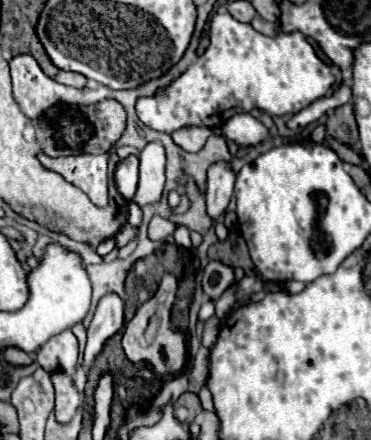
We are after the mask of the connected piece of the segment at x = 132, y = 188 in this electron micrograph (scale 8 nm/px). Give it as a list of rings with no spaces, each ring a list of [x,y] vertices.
[[[130,155],[124,161],[118,163],[116,173],[114,173],[114,181],[116,181],[116,189],[122,193],[122,196],[130,201],[134,197],[139,179],[139,159]]]

